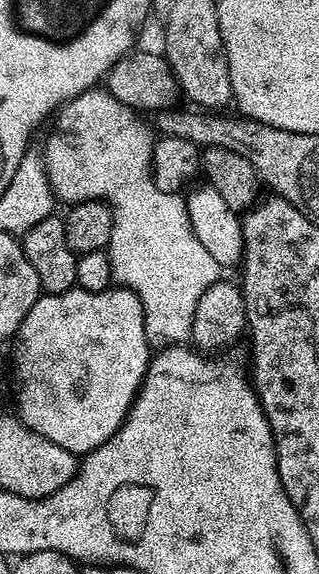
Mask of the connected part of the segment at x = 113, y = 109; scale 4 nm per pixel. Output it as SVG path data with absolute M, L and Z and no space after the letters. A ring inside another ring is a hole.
M91 89L83 95L77 95L57 112L53 120L54 132L44 146L47 179L53 198L58 201L63 199L66 205L93 199L110 204L114 224L108 254L114 283L131 291L142 302L146 338L151 344L182 345L191 338L196 305L200 297L204 297L204 289L208 289L220 278L220 263L194 236L185 198L178 193L161 191L155 185L152 160L156 139L151 128L147 124L146 128L137 118L141 119L131 108L116 101L105 90Z

